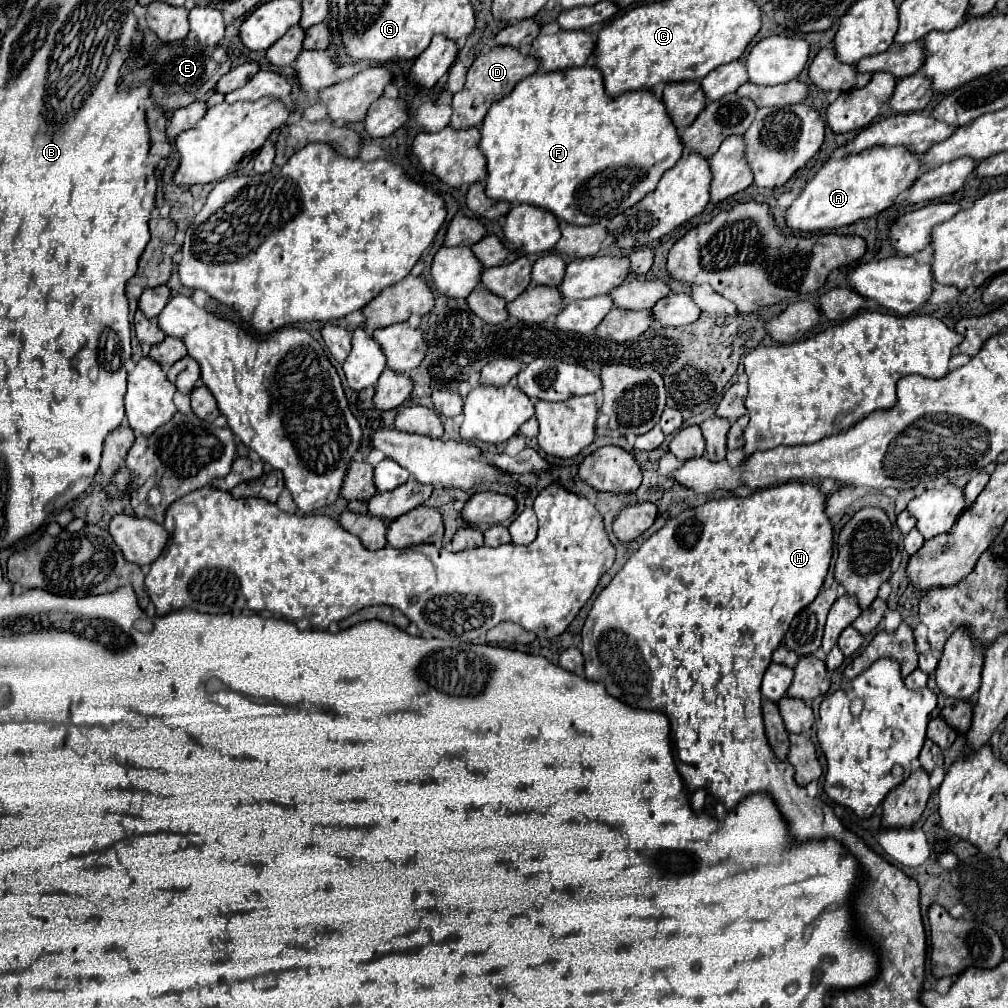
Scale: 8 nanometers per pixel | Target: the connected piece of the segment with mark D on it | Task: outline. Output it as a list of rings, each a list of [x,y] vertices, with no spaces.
[[[497,45],[487,53],[477,55],[477,59],[473,61],[469,73],[467,73],[467,83],[463,87],[463,91],[453,95],[453,117],[451,117],[451,127],[455,129],[469,129],[475,127],[483,121],[483,117],[487,115],[489,107],[503,99],[505,95],[509,95],[513,91],[513,87],[533,75],[539,69],[539,61],[537,57],[529,57],[523,55],[519,49],[507,47],[507,45]]]

